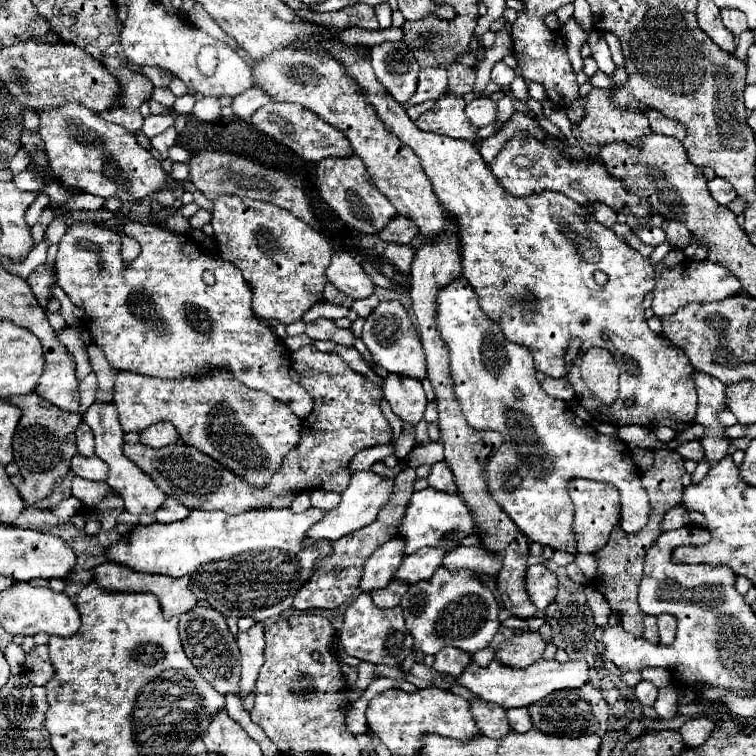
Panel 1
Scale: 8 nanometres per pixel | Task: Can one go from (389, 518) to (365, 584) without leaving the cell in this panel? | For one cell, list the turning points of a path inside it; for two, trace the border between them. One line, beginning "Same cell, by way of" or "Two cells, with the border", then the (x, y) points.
Two cells, with the border (359, 587), (364, 563), (374, 554), (378, 547), (397, 537), (397, 534)

